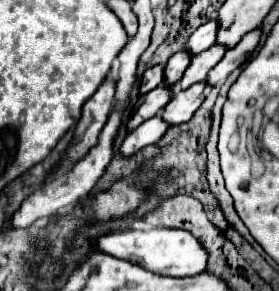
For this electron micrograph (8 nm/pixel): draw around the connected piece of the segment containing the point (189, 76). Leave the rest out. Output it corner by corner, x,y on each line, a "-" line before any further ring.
213,44
209,50
203,50
203,54
197,54
197,56
191,60
189,68
185,70
185,74
183,74
181,82
179,82
179,88
185,90
185,88
189,88
189,86
195,84
195,82
205,80
207,74
209,74
209,70
223,58
223,54
225,54
223,46
215,46
215,44

